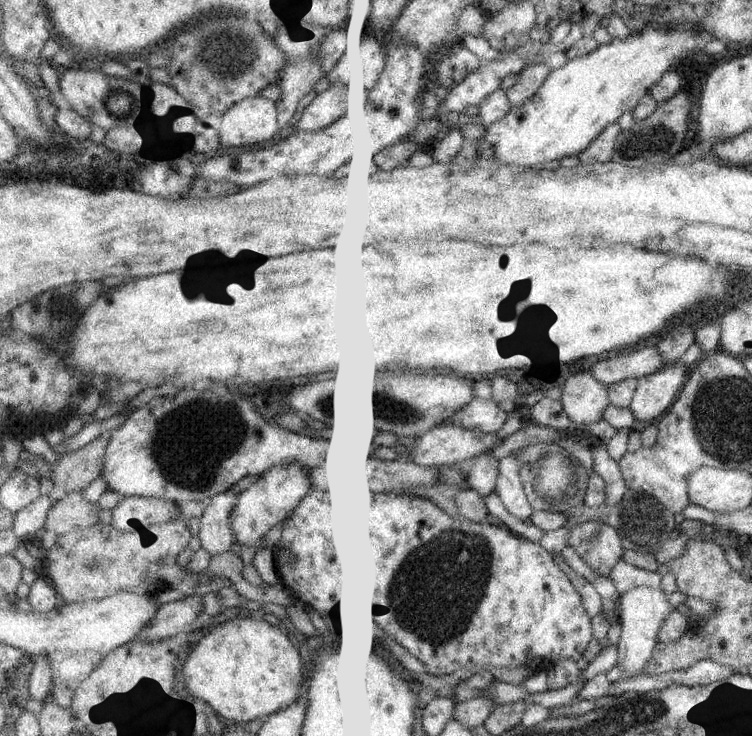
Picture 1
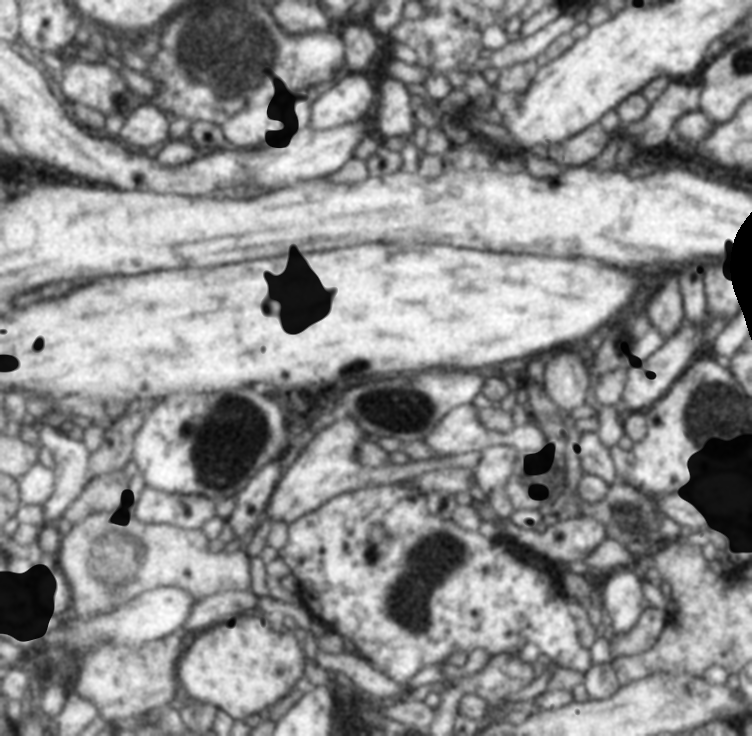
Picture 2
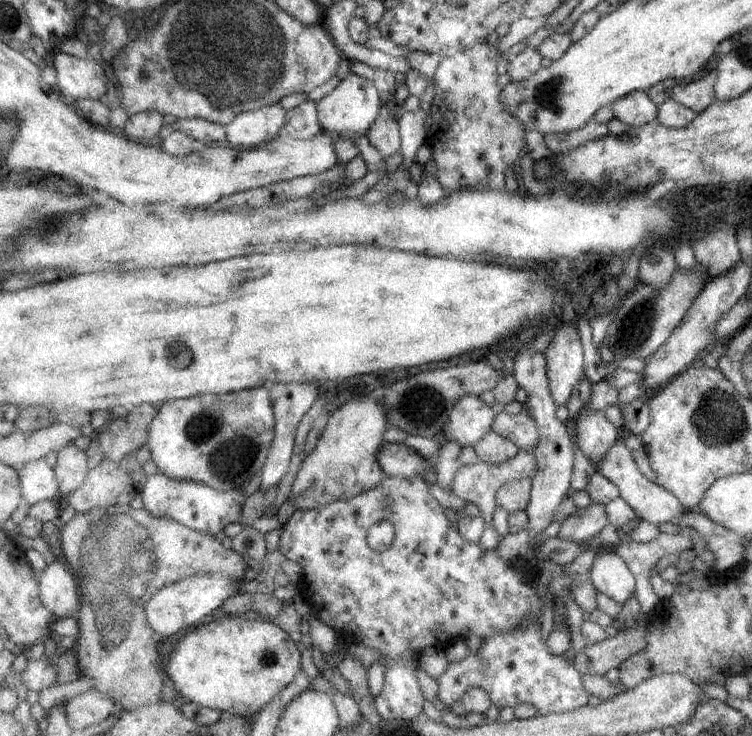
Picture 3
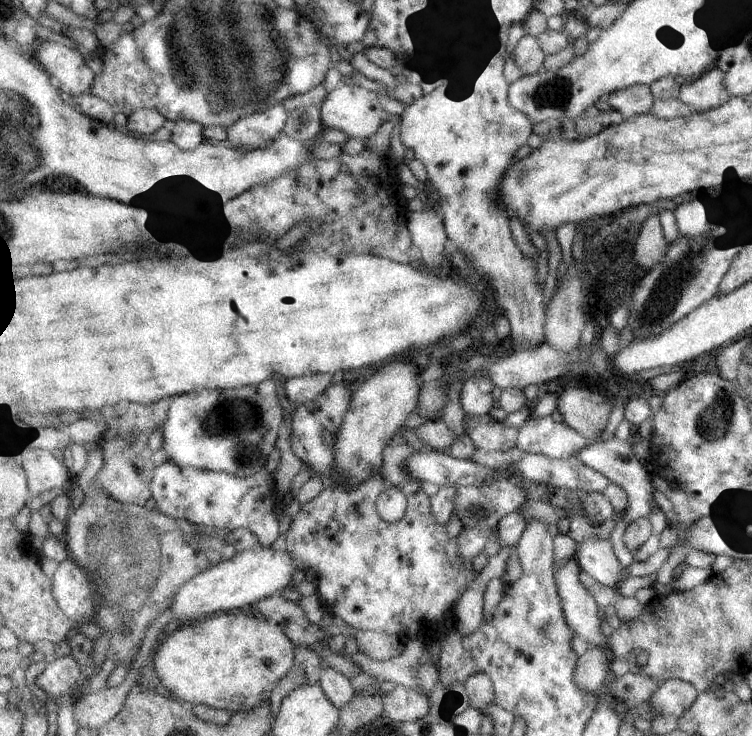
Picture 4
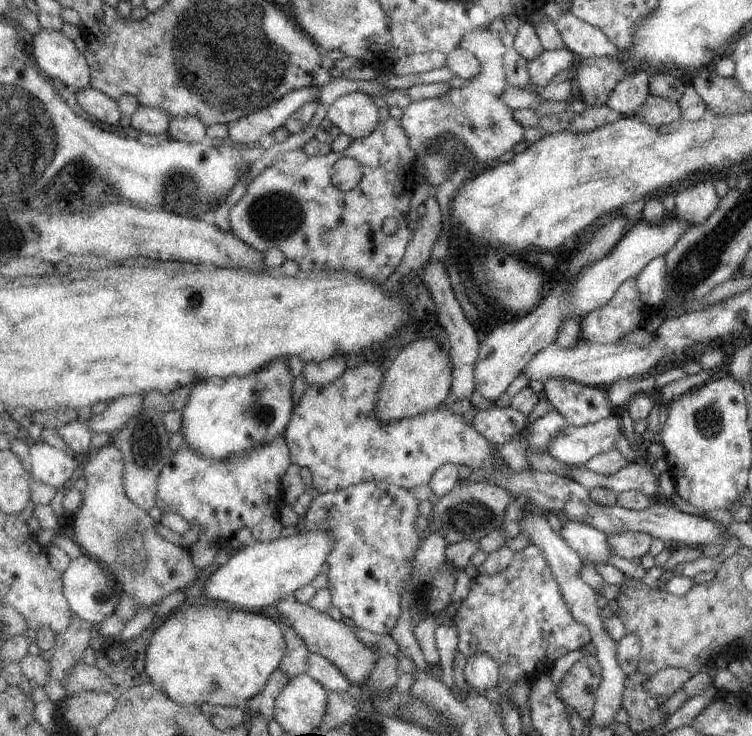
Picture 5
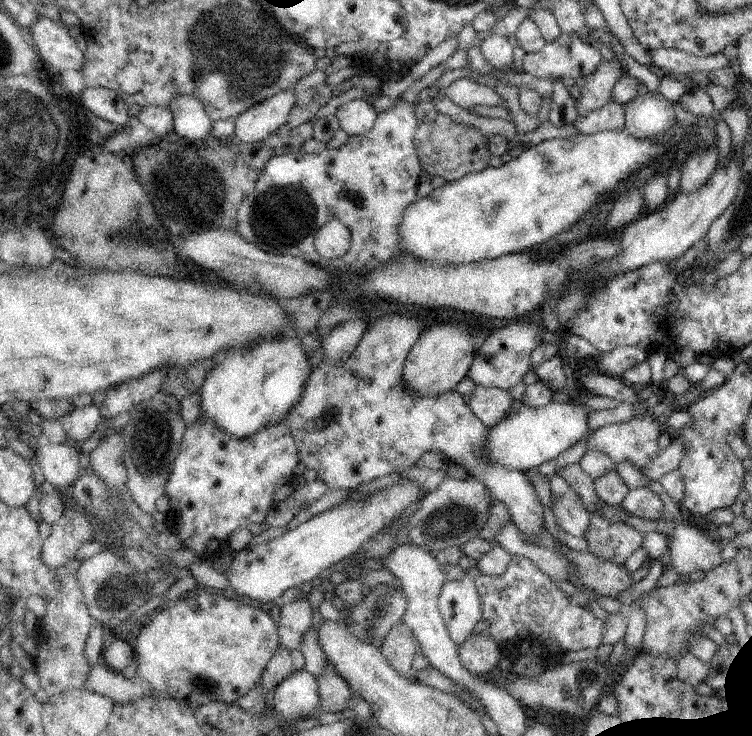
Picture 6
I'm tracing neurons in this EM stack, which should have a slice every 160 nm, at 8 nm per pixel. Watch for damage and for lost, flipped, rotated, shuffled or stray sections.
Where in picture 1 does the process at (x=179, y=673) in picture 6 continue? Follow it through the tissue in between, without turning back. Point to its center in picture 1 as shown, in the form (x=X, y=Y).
(x=247, y=668)

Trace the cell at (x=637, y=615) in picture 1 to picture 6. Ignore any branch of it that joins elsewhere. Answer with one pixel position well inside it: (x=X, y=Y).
(x=569, y=510)

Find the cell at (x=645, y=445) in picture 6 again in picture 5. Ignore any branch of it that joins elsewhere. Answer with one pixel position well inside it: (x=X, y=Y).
(x=577, y=446)

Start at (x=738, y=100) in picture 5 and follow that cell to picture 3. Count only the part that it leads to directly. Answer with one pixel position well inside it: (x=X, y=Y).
(x=699, y=95)

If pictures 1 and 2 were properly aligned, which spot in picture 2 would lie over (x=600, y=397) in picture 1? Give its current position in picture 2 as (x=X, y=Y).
(x=586, y=397)

